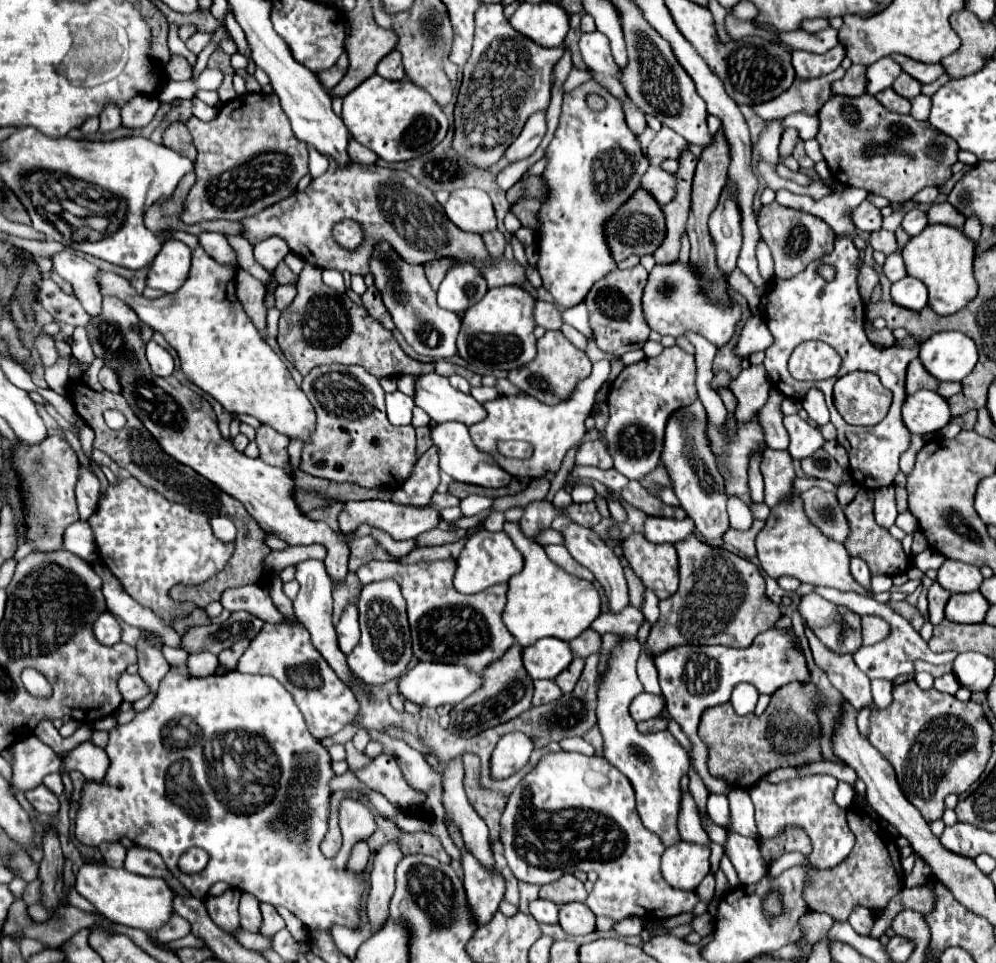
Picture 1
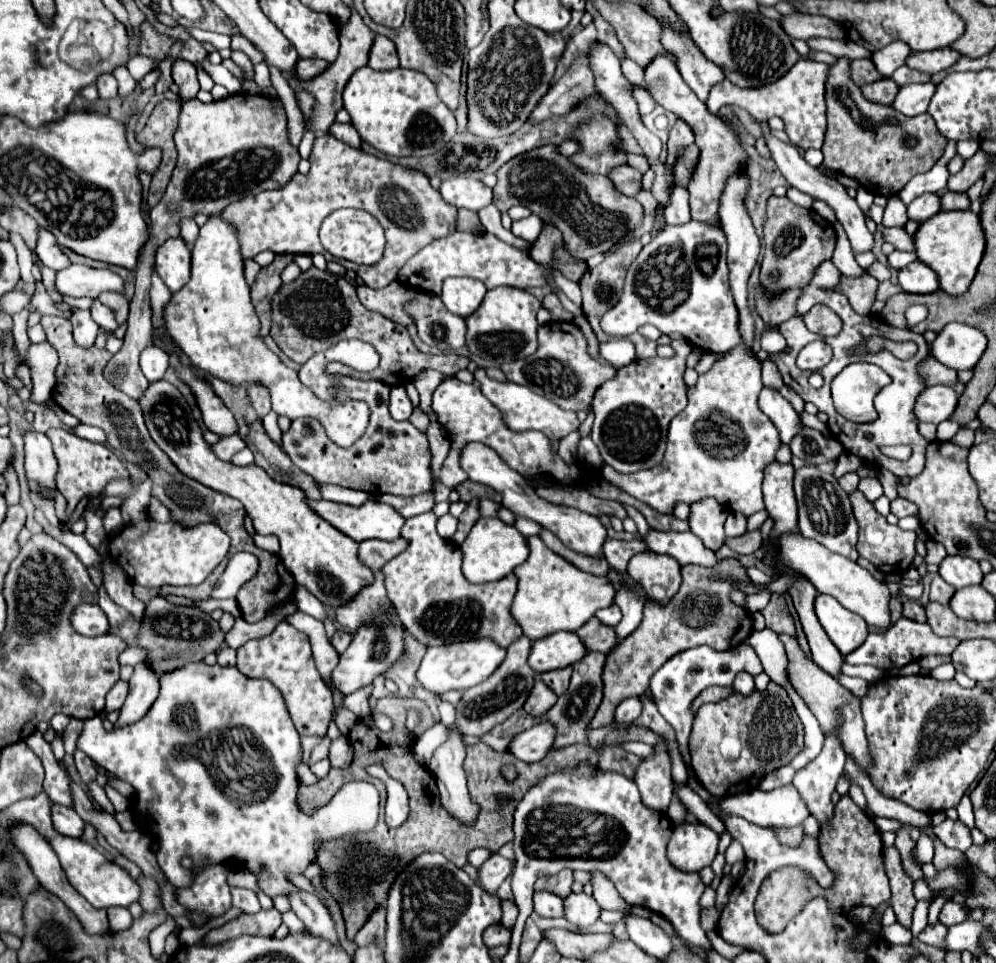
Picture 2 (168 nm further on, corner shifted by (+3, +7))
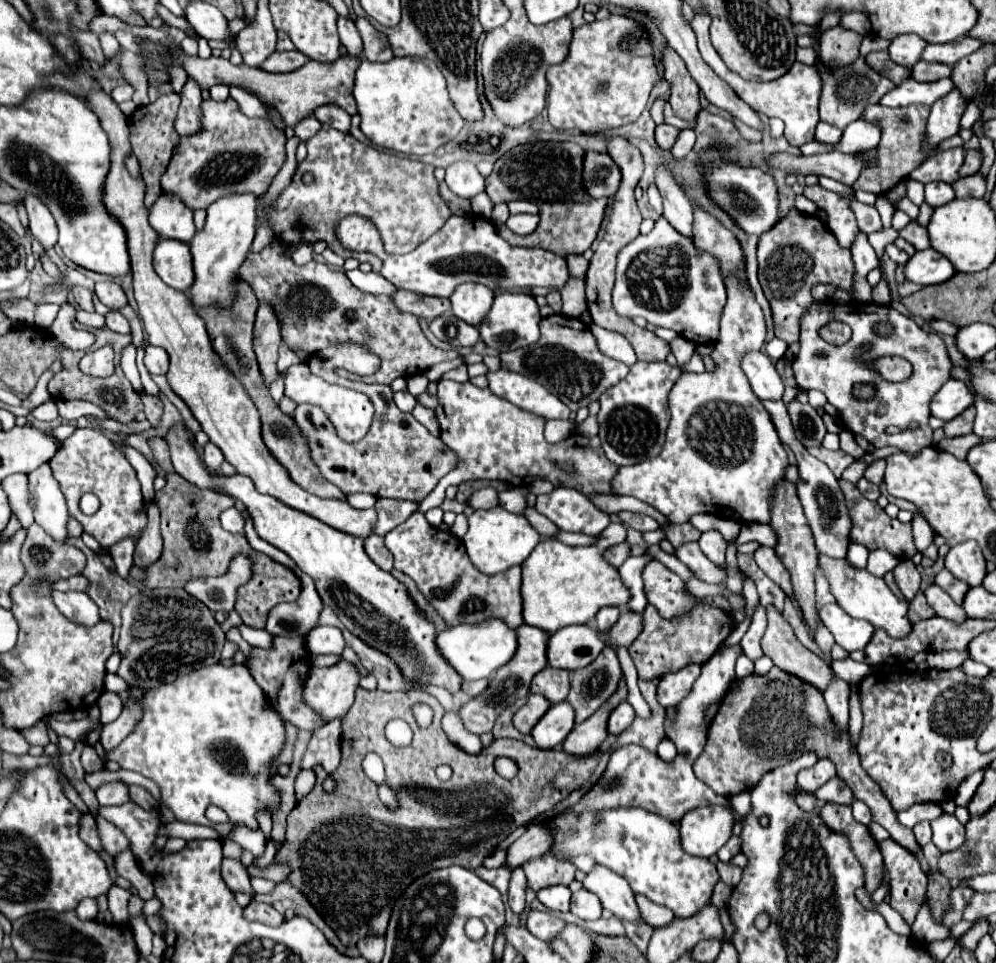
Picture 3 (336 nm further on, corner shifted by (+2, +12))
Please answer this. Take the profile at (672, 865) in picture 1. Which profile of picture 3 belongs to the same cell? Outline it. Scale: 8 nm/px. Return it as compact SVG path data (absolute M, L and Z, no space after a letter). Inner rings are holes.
M699 807L679 821L681 847L693 857L715 855L731 837L733 815L725 807Z

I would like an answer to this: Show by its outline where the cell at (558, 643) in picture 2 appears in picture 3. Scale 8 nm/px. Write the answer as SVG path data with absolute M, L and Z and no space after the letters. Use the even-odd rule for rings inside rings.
M569 625L555 631L547 641L547 663L555 669L587 667L605 647L599 631L587 625Z

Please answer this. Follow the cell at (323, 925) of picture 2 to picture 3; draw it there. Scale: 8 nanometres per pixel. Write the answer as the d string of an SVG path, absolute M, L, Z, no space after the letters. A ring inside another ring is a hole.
M237 827L235 833L231 833L227 839L239 843L243 849L251 851L255 859L259 859L265 853L265 837L261 831L247 831L247 827Z

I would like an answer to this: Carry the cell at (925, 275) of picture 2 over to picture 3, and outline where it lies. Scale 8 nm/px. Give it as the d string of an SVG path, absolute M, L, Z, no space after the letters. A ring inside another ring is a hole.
M935 249L917 251L905 265L905 277L917 285L937 285L951 279L953 275L955 269L951 267L949 259L937 255Z

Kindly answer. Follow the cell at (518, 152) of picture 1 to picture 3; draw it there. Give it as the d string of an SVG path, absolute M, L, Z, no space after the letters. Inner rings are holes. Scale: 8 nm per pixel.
M609 15L603 21L585 23L579 29L575 29L567 59L547 69L547 83L551 83L547 95L549 123L555 129L579 129L583 133L599 133L637 121L637 117L643 113L647 105L651 89L659 81L651 53L653 49L649 47L649 37L645 35L645 31L635 21L619 15Z

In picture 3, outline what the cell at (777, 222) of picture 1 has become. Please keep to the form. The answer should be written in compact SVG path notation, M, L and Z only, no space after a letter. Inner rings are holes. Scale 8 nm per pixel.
M791 207L791 211L777 221L771 231L761 235L757 259L759 283L773 311L775 335L785 339L789 345L799 339L799 317L803 315L803 309L811 305L813 285L831 283L849 295L855 291L855 265L851 253L837 245L835 235L819 217L807 217L797 207Z

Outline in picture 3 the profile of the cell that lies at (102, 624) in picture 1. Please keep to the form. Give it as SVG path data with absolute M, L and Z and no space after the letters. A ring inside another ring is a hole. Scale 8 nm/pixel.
M55 591L53 599L55 599L55 605L59 607L59 611L69 621L73 621L77 625L93 627L93 625L97 625L101 621L99 607L87 593L77 593L77 591L61 593L61 591Z

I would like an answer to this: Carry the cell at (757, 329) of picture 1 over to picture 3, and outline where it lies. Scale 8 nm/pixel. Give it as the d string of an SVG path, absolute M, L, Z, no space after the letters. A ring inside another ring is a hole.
M773 337L767 345L765 345L765 351L767 351L767 355L771 357L771 359L781 359L783 355L785 355L785 351L787 351L787 343L783 341L783 339L779 339L779 337Z

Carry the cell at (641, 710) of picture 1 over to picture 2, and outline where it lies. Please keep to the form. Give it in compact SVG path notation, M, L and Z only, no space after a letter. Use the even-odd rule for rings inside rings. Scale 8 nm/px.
M626 698L618 708L616 708L616 724L626 724L630 726L642 712L642 704L640 704L640 698Z

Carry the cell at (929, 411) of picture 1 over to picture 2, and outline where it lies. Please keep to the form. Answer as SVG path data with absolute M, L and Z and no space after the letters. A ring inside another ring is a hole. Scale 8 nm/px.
M928 386L916 400L916 418L920 422L940 424L948 420L958 404L958 394L948 386Z

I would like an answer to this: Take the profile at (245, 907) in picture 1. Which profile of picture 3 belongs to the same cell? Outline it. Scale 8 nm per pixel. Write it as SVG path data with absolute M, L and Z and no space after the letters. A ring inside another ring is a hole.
M223 859L223 879L227 883L227 887L233 893L245 893L251 899L255 899L255 891L251 887L251 877L247 875L247 869L235 861L235 859Z

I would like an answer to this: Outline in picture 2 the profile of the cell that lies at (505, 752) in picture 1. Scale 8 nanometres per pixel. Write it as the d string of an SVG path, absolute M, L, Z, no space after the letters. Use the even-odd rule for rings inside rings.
M550 722L536 724L512 740L510 752L524 762L538 762L554 746L554 736L556 732Z

